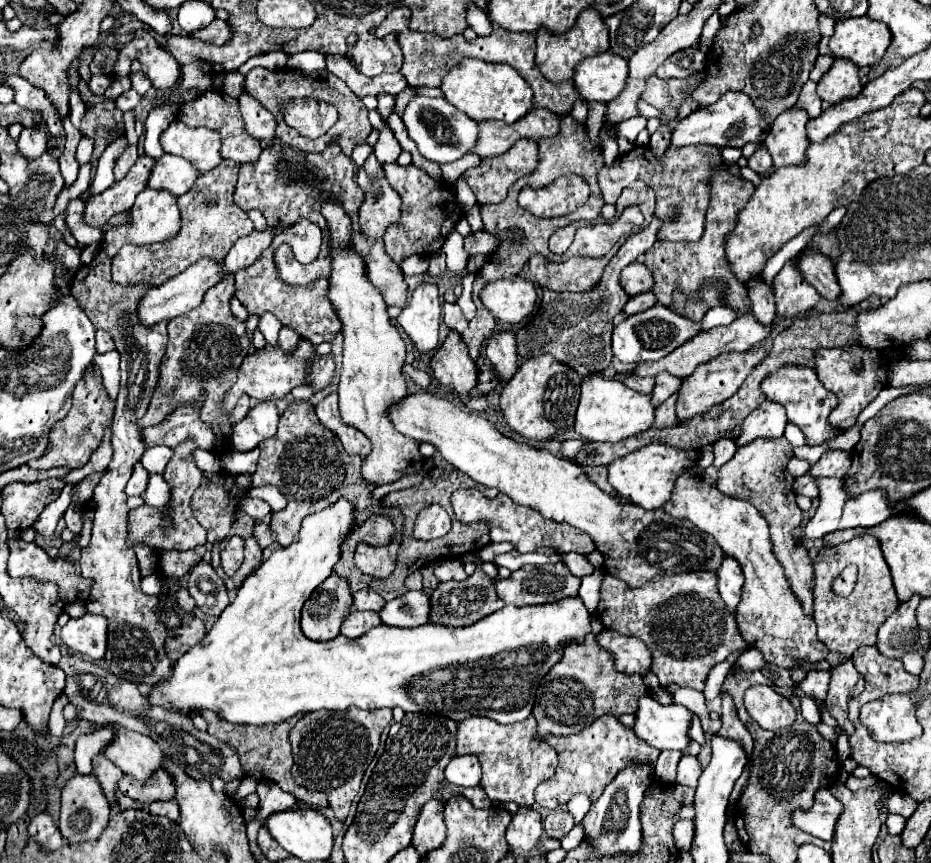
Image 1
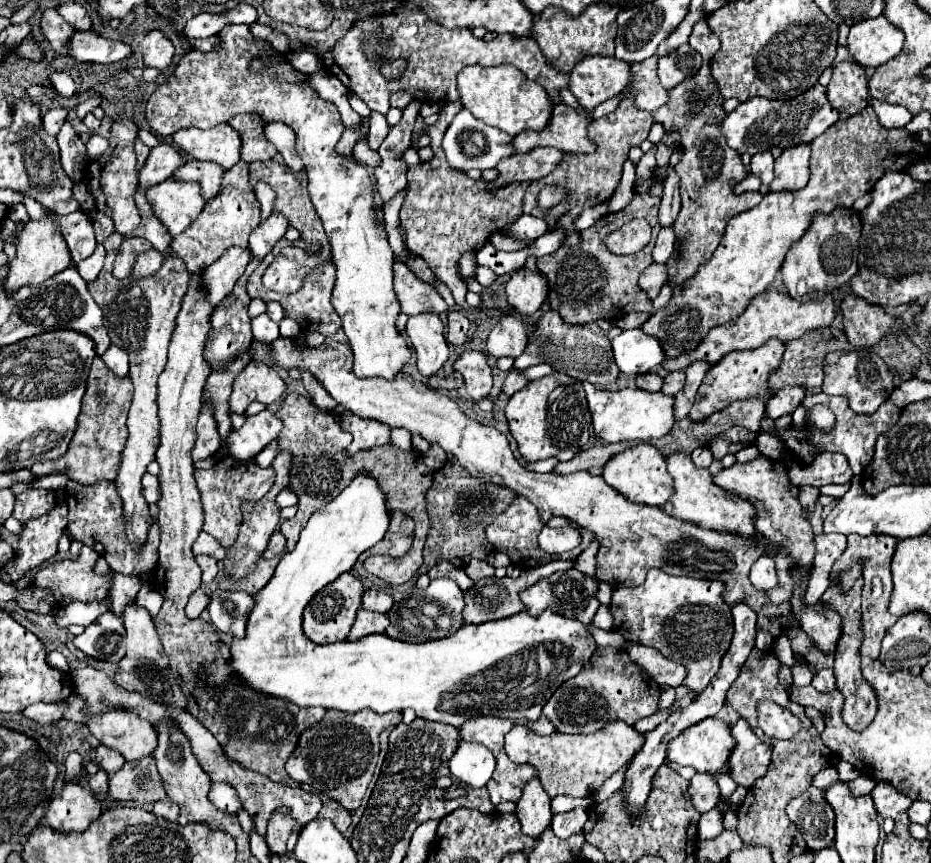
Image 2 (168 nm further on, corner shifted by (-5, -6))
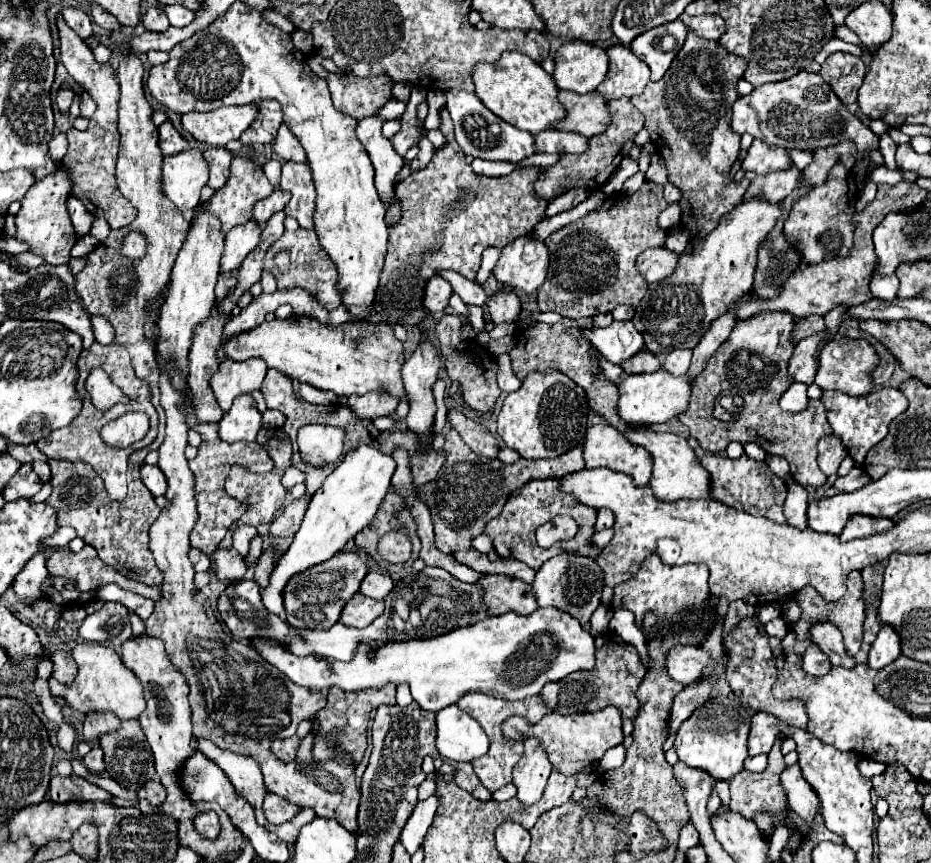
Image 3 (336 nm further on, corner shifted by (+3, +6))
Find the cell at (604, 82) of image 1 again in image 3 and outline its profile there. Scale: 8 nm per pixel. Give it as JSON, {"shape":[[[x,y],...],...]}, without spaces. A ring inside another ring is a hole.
{"shape":[[[583,40],[563,42],[561,48],[555,52],[553,60],[553,80],[557,88],[577,94],[593,92],[605,78],[609,66],[605,50]]]}

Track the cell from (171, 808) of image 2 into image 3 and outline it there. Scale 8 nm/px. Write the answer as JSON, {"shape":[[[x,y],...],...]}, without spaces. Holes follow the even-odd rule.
{"shape":[[[151,780],[151,782],[145,782],[145,786],[141,786],[141,790],[137,790],[137,796],[149,800],[153,806],[161,806],[165,802],[167,792],[165,792],[161,782]]]}

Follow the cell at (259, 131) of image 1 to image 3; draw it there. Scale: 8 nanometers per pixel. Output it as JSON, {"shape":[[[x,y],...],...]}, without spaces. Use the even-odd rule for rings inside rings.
{"shape":[[[281,124],[279,134],[273,142],[273,150],[277,152],[277,156],[281,160],[291,160],[291,162],[303,162],[305,164],[305,150],[301,146],[301,142],[297,142],[297,138],[287,130],[285,124]]]}

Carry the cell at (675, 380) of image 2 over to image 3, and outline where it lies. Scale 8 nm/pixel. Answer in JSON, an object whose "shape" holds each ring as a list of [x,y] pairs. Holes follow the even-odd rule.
{"shape":[[[673,350],[673,352],[667,356],[667,360],[665,360],[663,366],[665,366],[673,376],[683,376],[683,374],[689,370],[691,356],[693,356],[691,350]]]}

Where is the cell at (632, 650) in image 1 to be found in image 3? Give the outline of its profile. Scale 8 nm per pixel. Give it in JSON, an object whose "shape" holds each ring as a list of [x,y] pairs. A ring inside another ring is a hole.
{"shape":[[[677,646],[669,652],[667,672],[673,680],[689,686],[703,678],[703,668],[711,662],[711,654],[695,646]]]}

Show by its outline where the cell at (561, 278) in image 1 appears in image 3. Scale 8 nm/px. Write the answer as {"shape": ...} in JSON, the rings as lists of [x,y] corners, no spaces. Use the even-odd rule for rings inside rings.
{"shape":[[[645,182],[635,194],[613,194],[605,198],[601,208],[589,212],[577,222],[571,222],[563,226],[561,230],[553,232],[549,238],[545,238],[545,244],[551,254],[551,264],[549,264],[549,274],[543,286],[537,290],[537,306],[541,312],[557,312],[567,318],[589,318],[595,314],[605,314],[611,312],[617,304],[627,304],[637,308],[641,298],[647,292],[647,282],[641,278],[639,270],[635,268],[637,256],[647,250],[647,248],[661,248],[665,246],[667,240],[667,230],[663,230],[657,224],[659,214],[667,208],[669,204],[663,198],[663,186],[655,182]]]}

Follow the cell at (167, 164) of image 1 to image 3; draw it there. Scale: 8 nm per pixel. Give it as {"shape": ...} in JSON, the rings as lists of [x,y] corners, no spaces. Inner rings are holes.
{"shape":[[[207,148],[203,154],[205,154],[205,160],[209,162],[209,170],[211,170],[209,186],[213,190],[219,190],[221,186],[225,186],[225,182],[229,178],[229,166],[231,166],[233,154],[227,148]]]}

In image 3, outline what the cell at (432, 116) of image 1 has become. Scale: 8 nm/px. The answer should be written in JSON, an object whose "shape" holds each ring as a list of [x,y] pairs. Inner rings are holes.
{"shape":[[[449,90],[449,114],[455,124],[455,140],[465,154],[481,160],[503,160],[511,164],[519,164],[523,158],[535,154],[535,136],[517,130],[515,126],[497,118],[485,104],[475,96],[461,90]]]}

